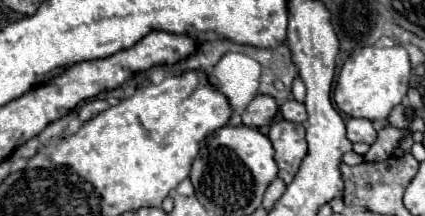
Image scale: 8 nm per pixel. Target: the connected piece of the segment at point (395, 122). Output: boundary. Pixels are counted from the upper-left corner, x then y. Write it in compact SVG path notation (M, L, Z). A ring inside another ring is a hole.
M400 104L394 107L387 119L387 122L391 126L397 128L408 128L409 123L407 122L404 114L404 106Z

